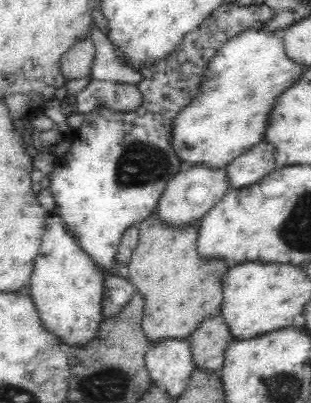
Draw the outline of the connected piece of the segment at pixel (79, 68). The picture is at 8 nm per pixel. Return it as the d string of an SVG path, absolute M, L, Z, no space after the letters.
M89 34L74 40L61 58L62 73L67 80L90 77L92 61L96 58L96 46Z

